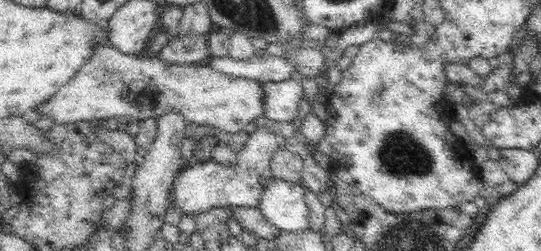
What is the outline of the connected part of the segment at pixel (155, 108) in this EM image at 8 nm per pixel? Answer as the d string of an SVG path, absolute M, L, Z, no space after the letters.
M93 45L93 55L89 55L67 85L38 107L42 116L51 117L55 124L124 116L141 121L179 113L189 123L207 125L217 129L217 133L234 135L252 120L264 116L260 83L215 71L207 63L167 63L158 55L127 55L111 45Z

